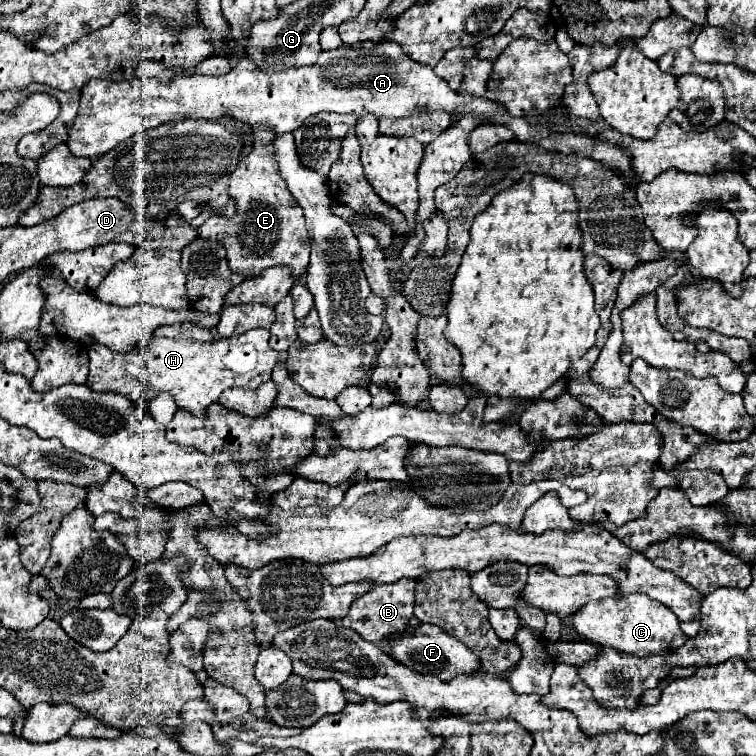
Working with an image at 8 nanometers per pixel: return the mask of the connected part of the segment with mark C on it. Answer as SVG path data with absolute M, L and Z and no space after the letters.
M633 593L629 597L615 597L605 601L591 601L579 613L573 615L573 625L577 633L601 647L613 647L637 657L647 657L651 653L673 653L679 649L687 637L679 627L679 619L671 609L651 601L647 595Z

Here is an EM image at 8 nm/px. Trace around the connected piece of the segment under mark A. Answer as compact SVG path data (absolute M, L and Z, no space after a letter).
M371 41L359 43L357 47L341 45L333 51L321 51L315 65L287 69L287 73L259 73L249 57L241 57L237 65L221 77L175 75L169 83L161 83L155 77L143 81L91 79L81 89L81 105L67 147L77 157L101 157L135 133L177 119L217 121L221 117L233 117L247 125L273 125L275 133L281 135L299 129L307 117L323 111L351 113L361 119L369 113L377 117L407 117L423 109L459 111L463 115L475 111L487 125L507 125L523 143L537 143L545 149L559 149L561 153L579 153L621 169L623 177L633 177L631 159L623 149L619 151L617 145L607 145L605 141L581 133L553 135L547 127L531 125L525 117L511 117L503 105L493 105L493 101L487 101L485 97L459 97L445 81L435 77L431 67L403 57L399 45Z

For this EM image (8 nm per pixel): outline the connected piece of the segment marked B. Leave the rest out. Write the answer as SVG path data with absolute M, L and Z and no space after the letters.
M399 579L397 583L391 583L391 585L371 587L365 595L361 595L353 601L347 617L343 617L343 621L341 621L343 627L357 631L363 639L367 639L371 643L385 641L387 637L391 637L395 633L403 633L413 617L413 601L415 601L413 589L415 589L413 579Z

